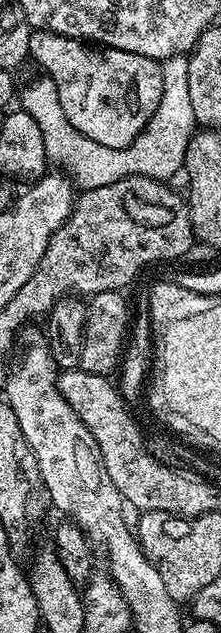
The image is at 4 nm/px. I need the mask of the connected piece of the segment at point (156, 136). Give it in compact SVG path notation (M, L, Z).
M186 55L168 57L161 62L160 107L152 115L152 119L146 122L146 128L138 138L123 149L104 147L104 143L96 143L96 139L88 139L88 135L76 131L76 127L68 123L68 115L64 115L64 107L60 107L60 91L56 91L56 83L51 77L38 75L31 85L26 85L23 89L21 86L20 109L36 119L44 137L47 162L72 175L73 180L82 189L104 187L125 177L151 177L157 181L166 181L177 169L181 170L185 166L188 143L196 132L192 102L188 96L189 62L189 56Z

